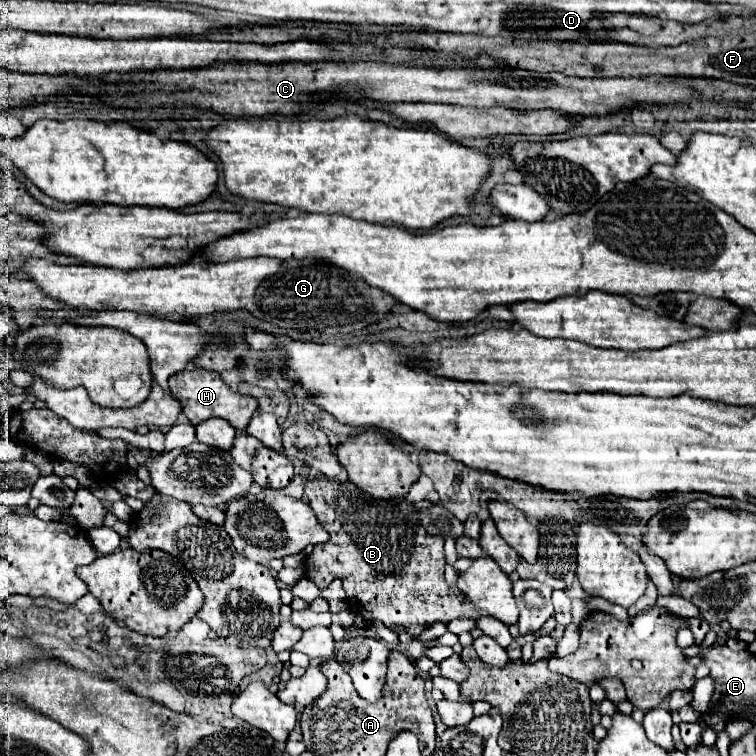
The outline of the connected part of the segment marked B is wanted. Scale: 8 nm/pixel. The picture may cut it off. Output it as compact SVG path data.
M329 479L309 481L305 485L305 495L319 523L331 535L331 539L321 549L315 549L307 557L307 577L319 589L327 589L333 579L341 579L347 601L353 607L351 609L353 613L361 615L367 621L381 621L397 633L407 631L411 635L419 635L425 629L429 629L435 621L449 623L453 619L477 619L479 611L475 611L473 607L463 607L463 603L467 601L463 593L459 593L459 589L455 587L449 587L443 579L443 569L445 569L443 537L435 537L435 535L423 537L425 529L419 523L419 513L411 507L407 499L403 501L373 499L361 493L355 485L351 485L351 481L335 483Z

